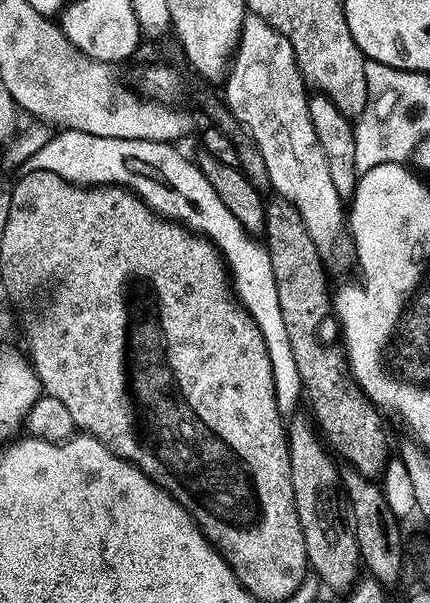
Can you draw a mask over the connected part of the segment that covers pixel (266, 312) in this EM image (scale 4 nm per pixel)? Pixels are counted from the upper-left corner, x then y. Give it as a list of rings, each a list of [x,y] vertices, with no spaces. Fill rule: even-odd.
[[[61,129],[54,139],[49,139],[33,156],[27,164],[28,170],[46,171],[63,177],[68,183],[99,187],[102,185],[116,185],[126,188],[141,198],[147,206],[153,208],[158,215],[169,221],[176,221],[189,230],[205,236],[214,247],[221,252],[230,273],[231,285],[238,302],[252,317],[253,323],[259,328],[268,349],[268,359],[271,361],[272,381],[275,385],[276,408],[283,415],[294,414],[302,398],[303,388],[299,377],[298,367],[295,365],[295,355],[291,352],[291,343],[287,338],[287,327],[283,322],[283,315],[279,308],[279,295],[276,292],[275,277],[271,268],[270,253],[264,244],[254,236],[246,233],[241,224],[227,205],[219,201],[219,193],[211,189],[207,177],[203,177],[196,162],[184,159],[176,151],[173,143],[153,143],[151,140],[117,140],[111,137],[92,136],[91,133]]]

